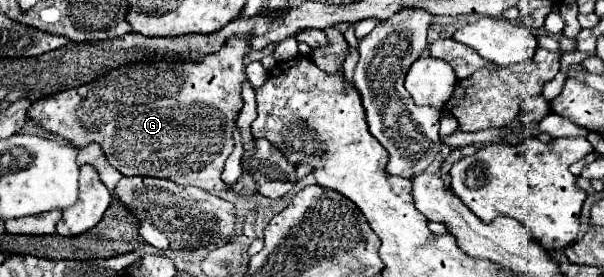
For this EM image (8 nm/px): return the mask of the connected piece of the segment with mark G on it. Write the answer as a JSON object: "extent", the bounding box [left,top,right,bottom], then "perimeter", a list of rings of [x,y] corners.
{"extent":[28,37,248,191],"perimeter":[[[232,37],[226,41],[226,45],[222,45],[222,49],[214,55],[208,55],[202,63],[136,63],[136,65],[124,65],[124,67],[118,67],[118,69],[112,69],[110,73],[98,77],[96,81],[88,83],[88,85],[82,85],[82,87],[74,87],[74,89],[66,89],[62,93],[56,93],[52,97],[44,97],[44,99],[38,99],[30,105],[28,109],[28,119],[34,121],[34,125],[40,125],[42,129],[54,133],[54,135],[60,135],[62,139],[70,141],[76,149],[82,149],[84,145],[90,145],[90,143],[100,143],[100,147],[104,149],[106,153],[106,147],[192,147],[192,167],[188,167],[188,185],[192,187],[200,187],[204,191],[226,191],[228,185],[222,181],[222,171],[224,171],[224,163],[228,159],[228,155],[234,151],[234,137],[232,137],[232,131],[234,131],[234,123],[236,123],[236,117],[244,105],[242,101],[242,95],[240,95],[240,89],[242,89],[242,79],[244,79],[244,55],[248,53],[248,39],[246,37]]]}

